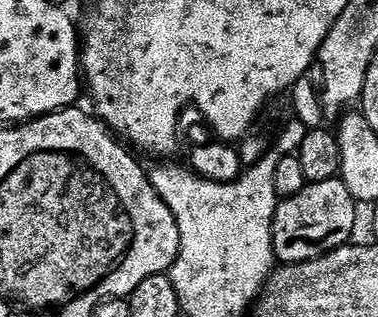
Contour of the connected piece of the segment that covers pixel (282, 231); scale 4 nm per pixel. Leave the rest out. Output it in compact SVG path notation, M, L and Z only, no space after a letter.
M339 177L308 183L301 193L282 200L275 209L275 224L271 231L275 235L276 260L283 255L307 255L316 259L350 244L355 231L355 209L357 202Z

